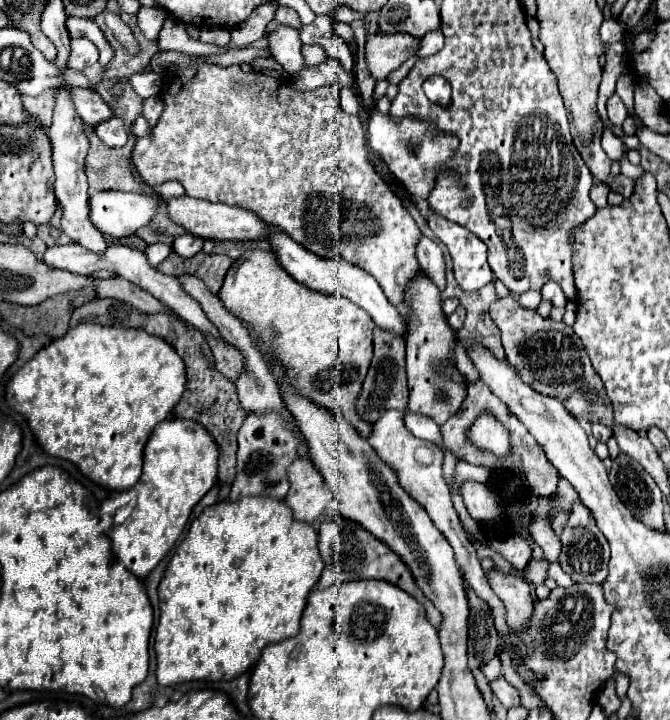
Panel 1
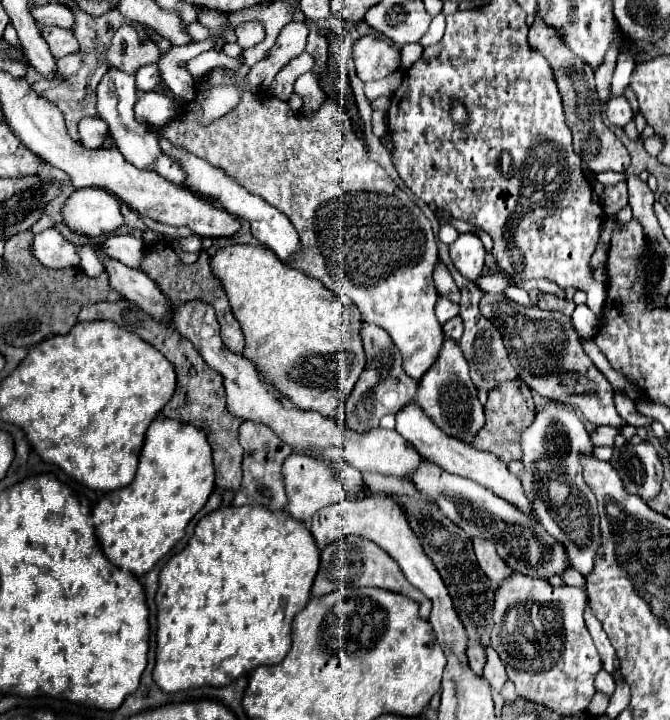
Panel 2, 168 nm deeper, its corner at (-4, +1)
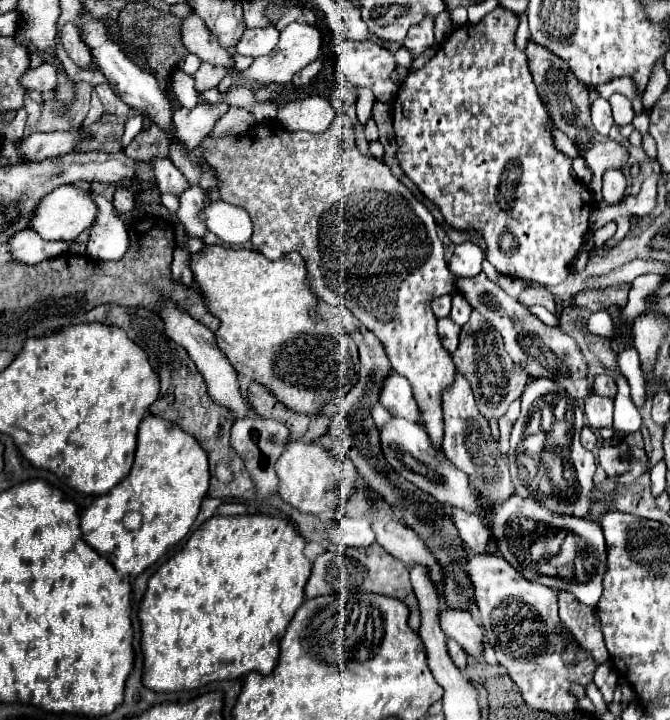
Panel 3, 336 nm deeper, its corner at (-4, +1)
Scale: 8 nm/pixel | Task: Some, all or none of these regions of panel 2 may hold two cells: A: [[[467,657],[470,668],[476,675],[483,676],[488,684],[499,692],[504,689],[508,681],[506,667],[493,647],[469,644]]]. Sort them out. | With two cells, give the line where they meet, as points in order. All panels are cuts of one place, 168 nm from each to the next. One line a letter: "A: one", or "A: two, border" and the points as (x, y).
A: two, border (484, 647), (486, 661), (481, 675)

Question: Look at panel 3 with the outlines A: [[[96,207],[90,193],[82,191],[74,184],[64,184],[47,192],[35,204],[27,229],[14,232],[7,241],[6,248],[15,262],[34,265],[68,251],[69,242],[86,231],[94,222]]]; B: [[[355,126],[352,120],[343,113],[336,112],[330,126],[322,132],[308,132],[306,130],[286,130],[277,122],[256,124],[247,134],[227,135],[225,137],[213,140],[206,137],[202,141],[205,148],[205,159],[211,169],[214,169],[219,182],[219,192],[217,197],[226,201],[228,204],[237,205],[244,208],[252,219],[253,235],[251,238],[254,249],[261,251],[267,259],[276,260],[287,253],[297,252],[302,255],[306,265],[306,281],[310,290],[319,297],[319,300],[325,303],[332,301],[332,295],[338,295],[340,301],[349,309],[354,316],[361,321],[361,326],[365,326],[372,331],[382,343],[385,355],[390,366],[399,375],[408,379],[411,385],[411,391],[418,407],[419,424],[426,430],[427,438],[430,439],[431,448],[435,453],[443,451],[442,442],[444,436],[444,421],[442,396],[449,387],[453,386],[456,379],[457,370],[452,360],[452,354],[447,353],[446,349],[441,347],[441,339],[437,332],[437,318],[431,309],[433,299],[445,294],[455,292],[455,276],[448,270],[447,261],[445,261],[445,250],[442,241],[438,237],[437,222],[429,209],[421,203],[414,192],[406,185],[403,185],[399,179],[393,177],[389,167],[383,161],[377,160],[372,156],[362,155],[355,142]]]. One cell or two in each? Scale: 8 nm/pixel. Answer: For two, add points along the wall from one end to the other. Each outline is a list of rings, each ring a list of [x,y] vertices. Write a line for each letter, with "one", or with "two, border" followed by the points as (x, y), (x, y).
A: two, border (27, 229), (33, 230), (47, 241), (63, 240), (68, 242)
B: one

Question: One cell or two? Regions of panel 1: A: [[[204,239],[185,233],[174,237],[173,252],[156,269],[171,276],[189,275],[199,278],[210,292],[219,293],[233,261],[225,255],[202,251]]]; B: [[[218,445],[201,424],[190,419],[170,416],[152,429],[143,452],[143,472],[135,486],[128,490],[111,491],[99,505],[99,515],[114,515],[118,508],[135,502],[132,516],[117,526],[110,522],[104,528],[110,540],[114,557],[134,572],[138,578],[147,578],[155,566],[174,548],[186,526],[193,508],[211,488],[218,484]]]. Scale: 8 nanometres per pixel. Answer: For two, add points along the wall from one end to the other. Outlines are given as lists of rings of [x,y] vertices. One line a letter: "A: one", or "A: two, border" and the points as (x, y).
A: two, border (201, 251), (189, 257), (181, 257), (173, 252)
B: one

